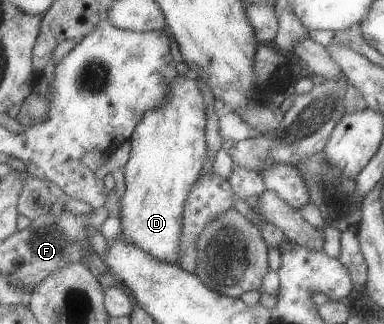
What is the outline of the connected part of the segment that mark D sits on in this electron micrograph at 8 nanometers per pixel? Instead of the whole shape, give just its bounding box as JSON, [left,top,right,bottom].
[121,69,208,263]

